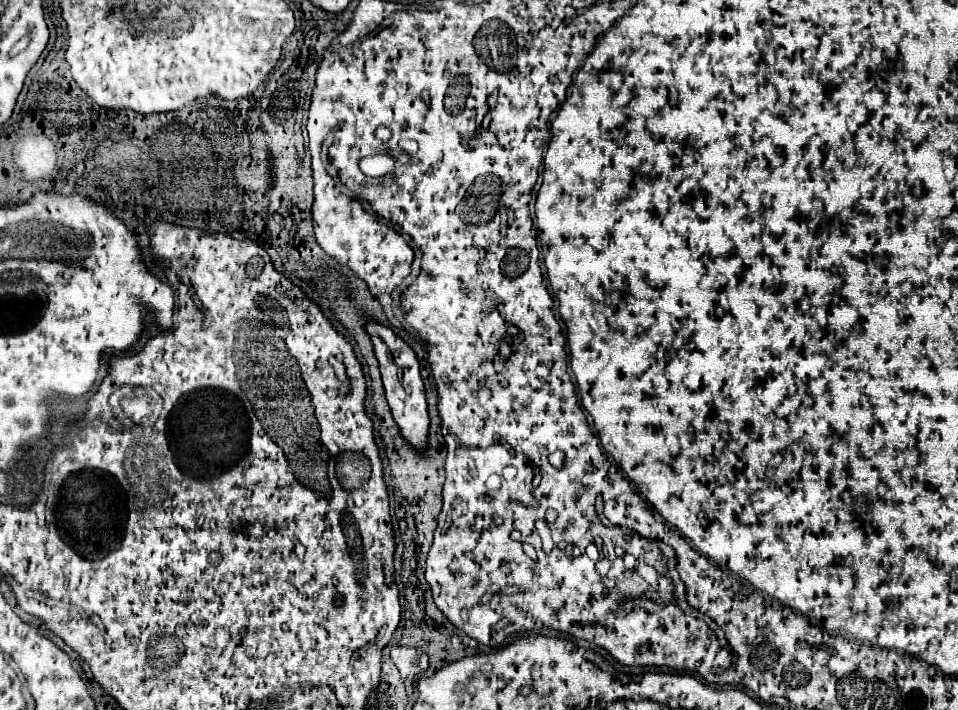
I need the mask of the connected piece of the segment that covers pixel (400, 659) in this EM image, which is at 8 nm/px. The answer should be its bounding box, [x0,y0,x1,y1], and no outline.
[391,646,427,682]

